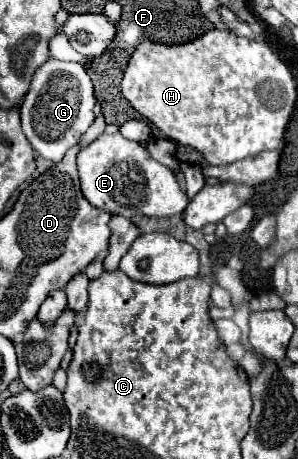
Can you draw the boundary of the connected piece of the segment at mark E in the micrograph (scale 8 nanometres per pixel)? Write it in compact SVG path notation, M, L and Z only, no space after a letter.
M101 134L77 154L77 168L81 192L89 204L125 218L135 216L175 216L183 214L189 204L187 192L181 190L173 170L151 158L147 148L139 142L127 140L121 134Z

